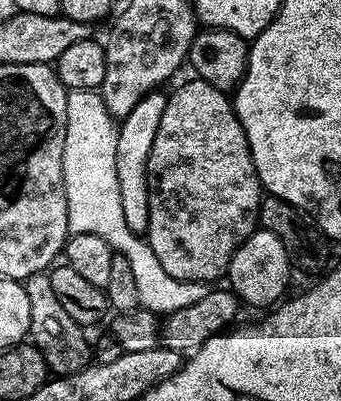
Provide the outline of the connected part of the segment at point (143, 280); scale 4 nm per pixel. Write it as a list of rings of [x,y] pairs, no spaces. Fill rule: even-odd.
[[[98,91],[66,92],[66,136],[64,137],[64,193],[68,201],[68,229],[70,235],[92,233],[96,237],[104,237],[115,253],[123,255],[132,265],[132,277],[136,277],[136,290],[140,292],[140,304],[145,310],[155,313],[169,313],[176,309],[184,309],[184,305],[192,305],[200,301],[208,290],[205,283],[180,281],[168,273],[164,273],[164,265],[156,261],[156,253],[152,253],[149,242],[132,229],[124,221],[124,208],[120,205],[120,181],[116,181],[116,137],[118,123],[108,113],[101,94]]]

